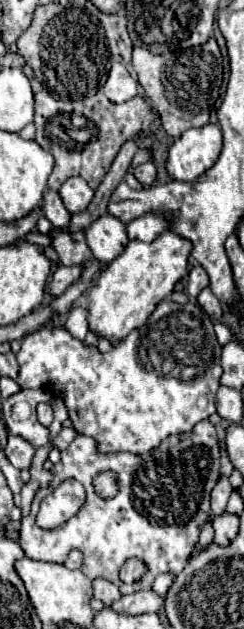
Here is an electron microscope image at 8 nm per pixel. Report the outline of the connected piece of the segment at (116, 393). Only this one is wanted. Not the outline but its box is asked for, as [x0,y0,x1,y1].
[19,297,223,455]

